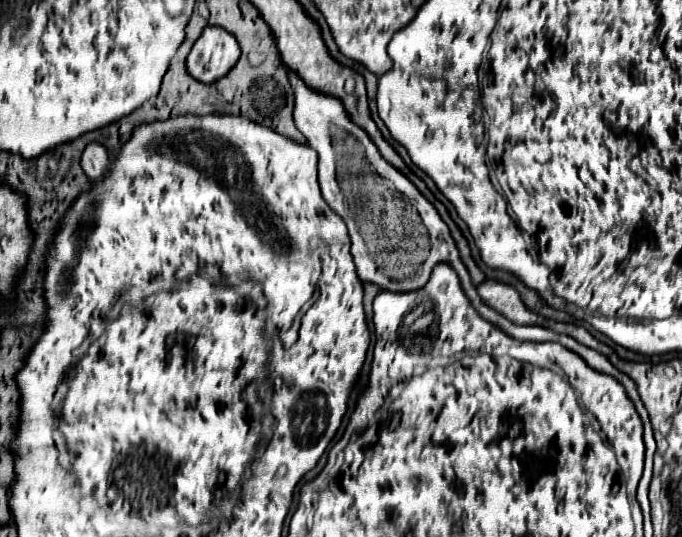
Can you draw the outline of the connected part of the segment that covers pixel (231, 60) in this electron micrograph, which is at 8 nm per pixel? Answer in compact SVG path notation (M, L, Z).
M206 28L190 50L186 68L194 80L212 84L230 72L230 68L238 62L238 56L240 48L234 36L222 32L222 28Z

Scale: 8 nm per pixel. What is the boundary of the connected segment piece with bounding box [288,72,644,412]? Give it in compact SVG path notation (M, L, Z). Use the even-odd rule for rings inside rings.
M288 72L288 76L296 94L296 108L294 108L296 126L308 138L308 146L316 150L318 154L318 182L320 182L322 196L328 202L328 206L336 214L340 214L348 226L348 234L352 240L352 256L358 268L358 276L364 282L376 284L380 290L386 290L386 292L414 292L424 288L436 264L440 262L450 264L456 270L468 300L472 302L472 306L484 320L498 326L502 332L506 332L514 340L558 342L566 346L568 350L578 352L578 356L592 370L616 378L624 386L628 398L634 402L636 412L642 412L644 406L636 392L636 384L630 378L626 378L626 374L618 372L608 362L606 356L594 352L592 348L586 348L584 344L576 342L570 336L556 334L548 328L510 324L510 320L506 320L504 316L488 308L480 300L474 284L470 282L468 270L458 256L458 248L450 236L450 230L442 222L434 206L416 190L416 186L406 176L402 176L396 168L392 168L390 164L386 164L386 160L382 160L380 152L370 142L368 134L360 126L350 122L350 118L346 116L346 110L342 108L342 104L338 104L338 100L334 100L334 96L318 96L318 92L310 92L310 88L306 88L306 84L302 84L302 80L294 76L294 72ZM358 158L368 160L370 174L358 172L354 164L358 162Z

